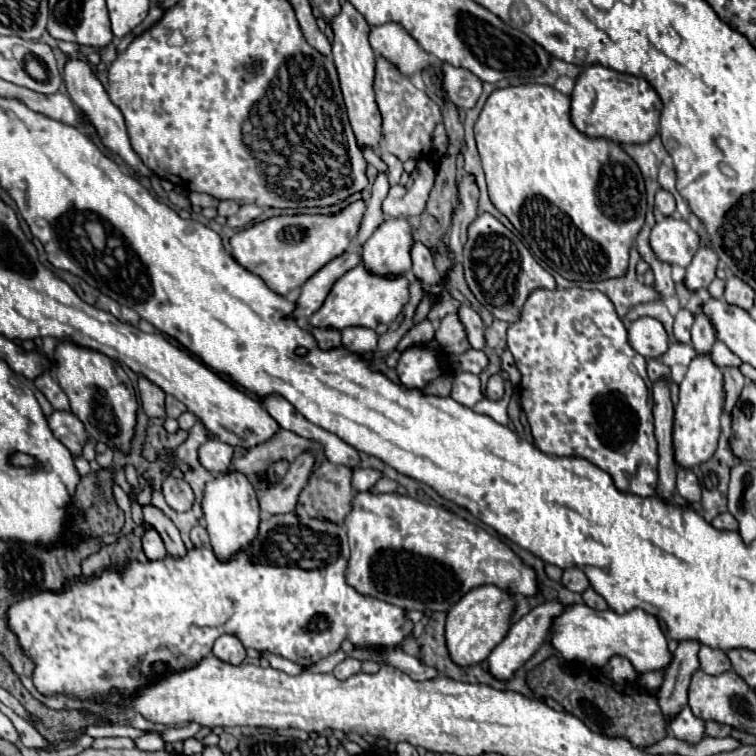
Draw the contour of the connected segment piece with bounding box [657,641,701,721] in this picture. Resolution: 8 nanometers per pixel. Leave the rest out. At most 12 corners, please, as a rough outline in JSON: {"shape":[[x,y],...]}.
{"shape":[[697,641],[679,643],[657,693],[665,721],[687,705]]}

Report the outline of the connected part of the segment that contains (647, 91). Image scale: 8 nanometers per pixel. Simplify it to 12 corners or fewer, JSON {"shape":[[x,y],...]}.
{"shape":[[589,65],[571,121],[615,143],[647,143],[663,103],[643,79]]}

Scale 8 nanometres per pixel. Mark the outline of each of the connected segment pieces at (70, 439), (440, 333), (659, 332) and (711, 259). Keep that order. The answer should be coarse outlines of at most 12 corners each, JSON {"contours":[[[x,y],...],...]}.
{"contours":[[[53,411],[53,435],[79,455],[87,433],[73,413]],[[457,313],[441,319],[435,337],[445,353],[461,355],[471,347]],[[657,319],[631,321],[629,345],[645,359],[667,351],[667,333]],[[701,245],[687,267],[685,285],[707,289],[715,279],[719,257]]]}

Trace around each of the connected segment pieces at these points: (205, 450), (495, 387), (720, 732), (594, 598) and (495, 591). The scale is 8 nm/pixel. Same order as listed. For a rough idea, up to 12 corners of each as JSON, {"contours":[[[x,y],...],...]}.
{"contours":[[[217,439],[201,445],[199,459],[211,473],[225,471],[233,447]],[[501,375],[487,383],[485,399],[499,401],[505,395]],[[705,723],[705,735],[729,737],[733,727],[715,723]],[[591,587],[583,593],[583,601],[593,609],[607,609],[605,599]],[[483,585],[449,609],[455,665],[483,663],[503,641],[515,607]]]}

